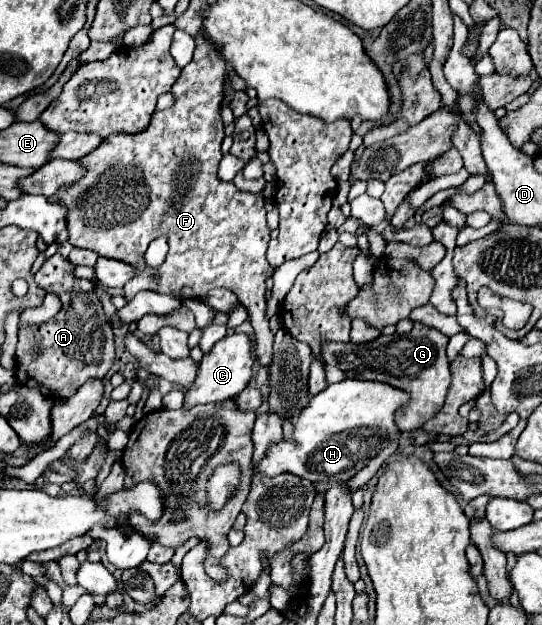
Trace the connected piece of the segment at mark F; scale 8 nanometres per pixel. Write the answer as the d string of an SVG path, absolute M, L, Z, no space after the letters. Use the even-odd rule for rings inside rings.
M200 31L198 37L196 37L196 51L194 51L192 61L182 69L178 81L172 87L172 95L176 99L174 105L170 109L166 109L166 111L156 111L154 117L152 117L150 127L144 133L136 133L136 135L114 133L106 141L102 141L102 145L98 149L94 149L92 153L88 153L86 157L82 157L82 165L88 169L86 177L82 181L78 181L76 185L68 187L68 189L62 189L60 193L56 193L50 199L52 201L62 201L68 207L68 217L66 217L68 219L68 233L70 233L70 239L68 241L74 247L90 249L90 251L96 251L102 257L126 261L126 263L138 267L138 275L132 281L128 281L128 285L124 285L126 301L132 301L134 295L138 291L144 291L144 289L150 289L150 291L156 291L156 293L162 293L162 295L170 295L170 297L178 297L178 299L204 299L212 289L220 289L220 287L226 287L226 289L234 291L238 295L240 303L248 309L248 319L250 319L250 323L252 323L252 327L256 331L256 355L258 355L258 361L264 367L268 367L270 365L270 357L272 357L272 343L274 343L274 333L268 327L266 297L264 297L264 291L266 291L264 279L274 271L270 267L268 259L266 259L266 247L268 247L268 239L270 239L270 227L266 223L266 207L264 207L264 195L262 193L246 193L246 191L236 189L236 185L232 181L218 179L218 165L220 165L220 159L222 159L220 145L222 145L222 139L224 139L224 123L222 123L222 117L220 117L220 103L222 103L224 79L226 79L226 61L222 61L222 57L218 57L218 49L214 49L214 45L210 45L210 41L206 41L206 37L202 37L202 31ZM160 235L164 235L168 239L170 251L166 255L164 265L160 265L158 269L154 269L154 267L148 267L146 265L144 253L146 253L150 241L154 241Z

